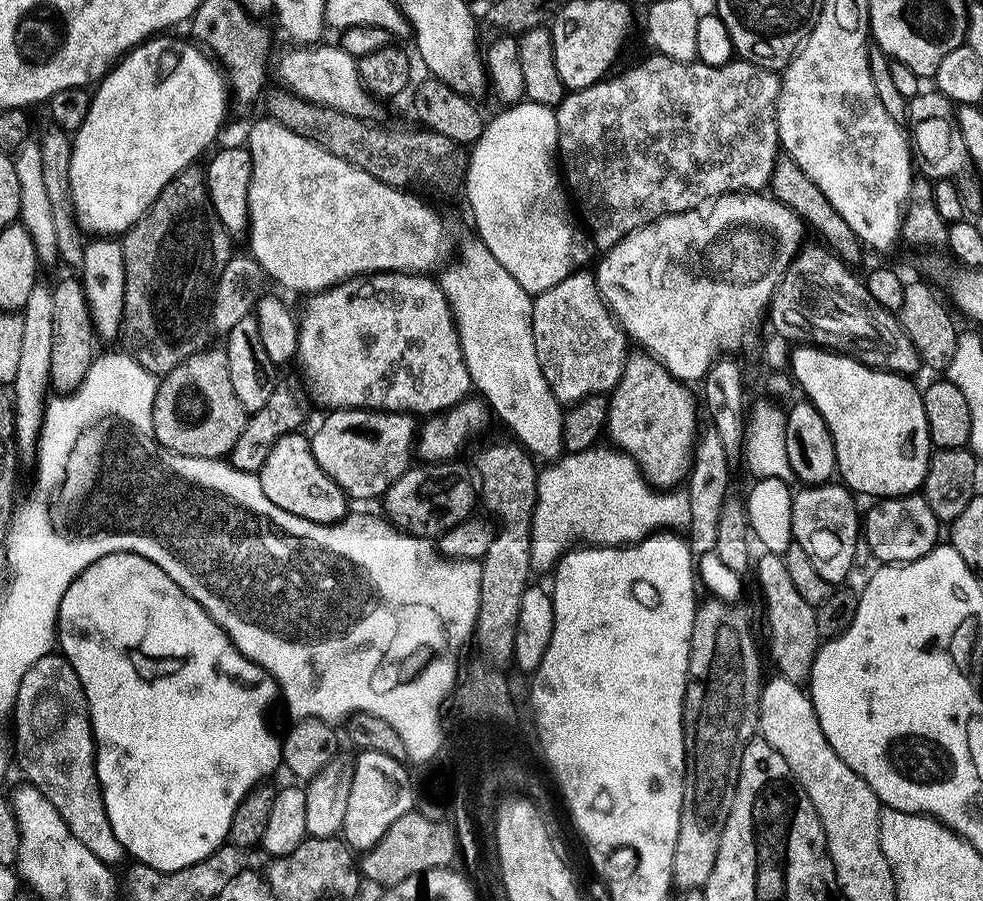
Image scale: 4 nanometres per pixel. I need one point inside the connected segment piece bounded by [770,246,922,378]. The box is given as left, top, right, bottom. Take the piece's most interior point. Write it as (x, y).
(819, 285)

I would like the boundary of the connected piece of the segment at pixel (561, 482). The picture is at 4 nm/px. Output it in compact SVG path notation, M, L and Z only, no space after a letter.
M616 450L600 451L568 454L543 469L531 522L533 569L551 573L560 557L577 542L598 548L622 548L647 540L661 530L691 529L687 491L661 494L646 483L631 456Z

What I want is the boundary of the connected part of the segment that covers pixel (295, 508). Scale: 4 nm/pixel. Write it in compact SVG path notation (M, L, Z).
M288 433L272 444L270 456L259 471L261 497L289 517L312 524L336 524L350 512L347 495L320 468L311 448L311 441L303 433Z

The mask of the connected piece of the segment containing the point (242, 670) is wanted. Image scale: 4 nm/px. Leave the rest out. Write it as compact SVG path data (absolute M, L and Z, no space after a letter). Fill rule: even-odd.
M123 552L94 562L80 576L75 577L62 593L60 623L58 625L58 648L72 663L84 687L88 699L88 709L92 719L92 733L96 739L96 773L100 779L100 789L104 795L106 814L114 826L114 834L124 847L125 853L137 861L149 859L148 848L152 848L150 863L159 872L186 870L206 858L215 856L225 847L234 822L234 814L242 806L246 797L257 791L276 771L281 771L284 759L284 746L281 737L276 737L272 720L268 715L272 707L281 699L280 687L266 670L250 662L233 646L231 638L224 633L222 626L208 616L208 611L194 598L190 598L176 585L174 578L166 574L154 562Z

